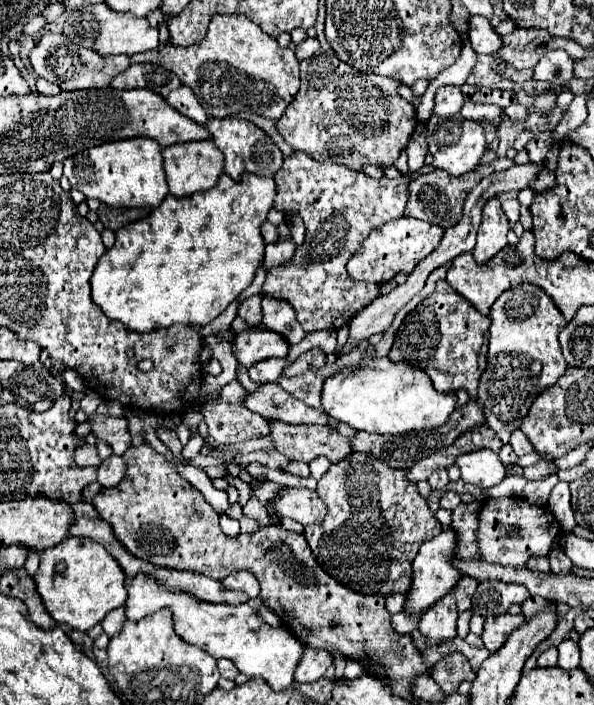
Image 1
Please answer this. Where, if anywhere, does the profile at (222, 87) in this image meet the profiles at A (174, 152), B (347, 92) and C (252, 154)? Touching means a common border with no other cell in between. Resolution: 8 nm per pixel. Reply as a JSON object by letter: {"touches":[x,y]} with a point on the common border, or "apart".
{"A":"apart","B":{"touches":[296,93]},"C":{"touches":[218,117]}}

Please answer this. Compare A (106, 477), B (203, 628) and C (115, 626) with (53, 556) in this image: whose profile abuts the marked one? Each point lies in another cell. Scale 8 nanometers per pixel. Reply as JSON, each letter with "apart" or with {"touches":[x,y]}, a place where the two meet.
{"A":"apart","B":{"touches":[127,591]},"C":{"touches":[111,610]}}

